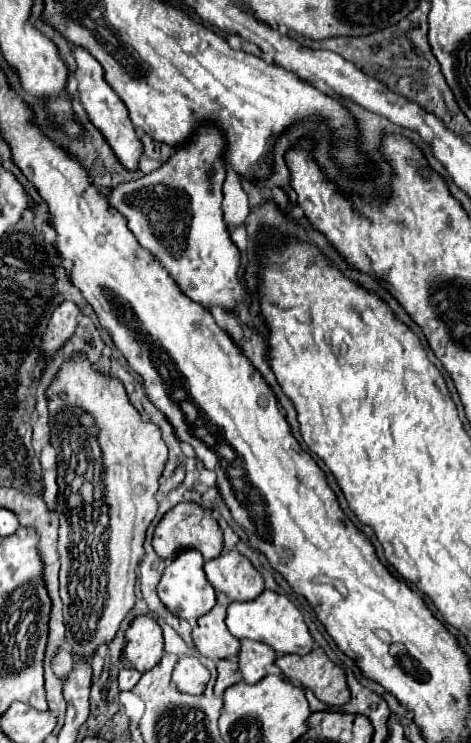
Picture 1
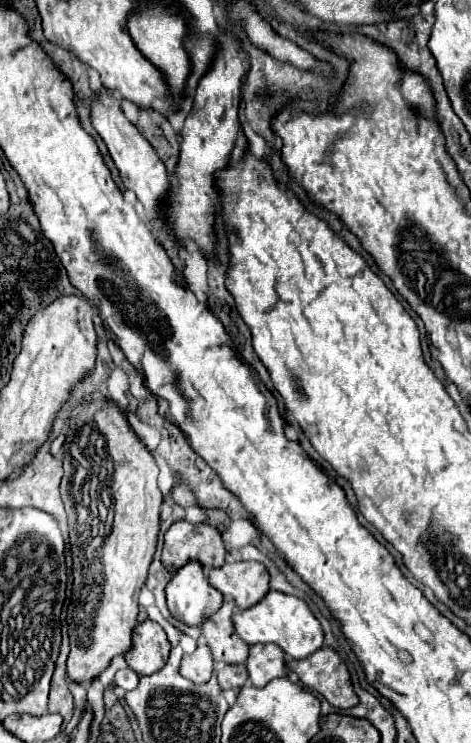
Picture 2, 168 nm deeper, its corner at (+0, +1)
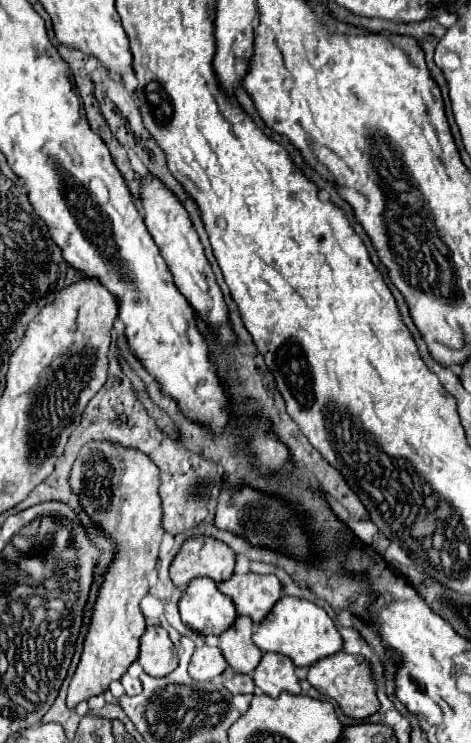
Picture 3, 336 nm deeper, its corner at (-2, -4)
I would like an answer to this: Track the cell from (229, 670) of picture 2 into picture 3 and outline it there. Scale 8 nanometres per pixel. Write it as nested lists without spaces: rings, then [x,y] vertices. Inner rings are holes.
[[[226,668],[222,678],[224,678],[224,686],[232,694],[252,694],[256,690],[254,680],[252,680],[250,674],[242,674],[242,672],[236,672],[232,668]]]

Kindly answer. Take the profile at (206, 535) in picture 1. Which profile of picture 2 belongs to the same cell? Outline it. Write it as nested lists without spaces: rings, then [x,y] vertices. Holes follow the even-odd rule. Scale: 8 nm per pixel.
[[[184,519],[172,523],[164,535],[162,563],[170,573],[186,561],[198,559],[204,567],[220,567],[226,561],[222,533],[208,523],[188,523]]]

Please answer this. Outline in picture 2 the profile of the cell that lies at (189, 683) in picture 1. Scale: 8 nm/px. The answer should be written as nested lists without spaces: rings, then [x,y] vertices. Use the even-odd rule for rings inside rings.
[[[200,645],[192,655],[182,657],[180,675],[196,685],[206,683],[212,677],[212,671],[214,671],[214,659],[206,645]]]

